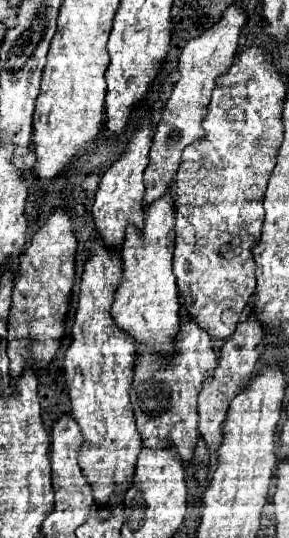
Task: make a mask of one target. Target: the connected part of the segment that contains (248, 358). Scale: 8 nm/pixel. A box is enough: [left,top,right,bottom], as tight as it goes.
[199,314,265,456]

